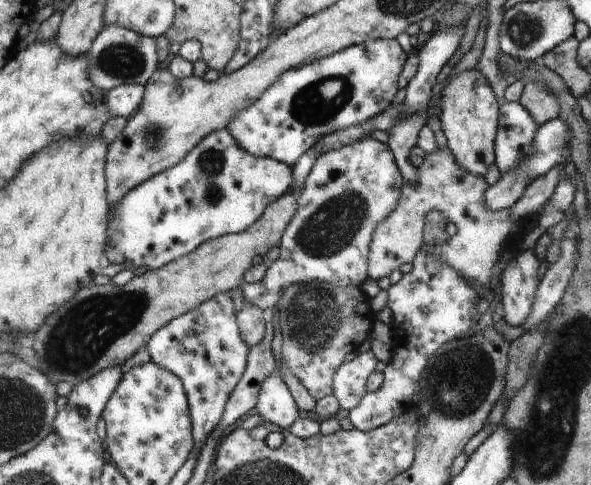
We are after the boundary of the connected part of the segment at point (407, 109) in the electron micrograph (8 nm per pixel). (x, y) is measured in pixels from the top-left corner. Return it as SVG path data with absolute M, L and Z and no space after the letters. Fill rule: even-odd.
M465 25L463 27L443 26L439 30L434 30L431 33L430 40L418 47L416 52L419 56L419 68L415 76L411 78L411 81L405 87L406 96L403 101L404 110L402 111L402 116L396 122L396 126L387 131L390 134L390 140L387 142L388 147L392 149L393 156L400 167L404 180L412 185L418 182L418 170L414 164L411 164L410 154L412 148L417 145L419 131L427 122L427 110L429 110L429 104L431 104L433 86L435 86L437 76L443 70L443 66L455 54L464 32Z

